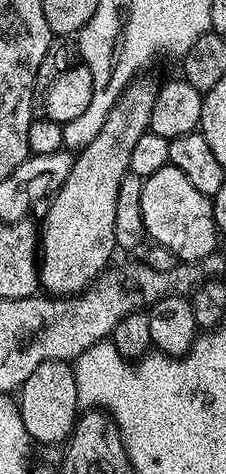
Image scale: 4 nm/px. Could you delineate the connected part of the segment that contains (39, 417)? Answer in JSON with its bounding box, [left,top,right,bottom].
[17,361,79,443]

